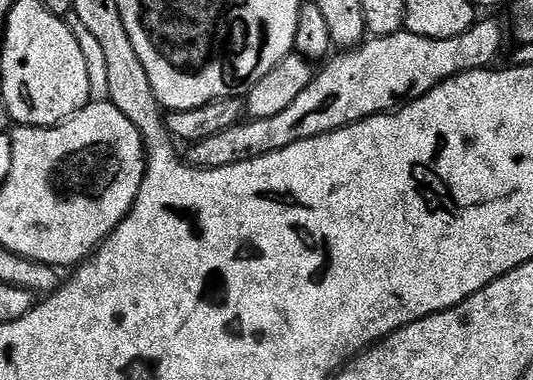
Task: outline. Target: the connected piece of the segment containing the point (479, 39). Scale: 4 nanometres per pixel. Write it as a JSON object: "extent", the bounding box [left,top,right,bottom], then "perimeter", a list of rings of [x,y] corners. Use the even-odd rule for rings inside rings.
{"extent":[189,18,502,170],"perimeter":[[[486,18],[475,21],[468,32],[460,36],[452,36],[448,40],[432,40],[409,34],[404,28],[392,36],[383,38],[371,37],[361,44],[338,52],[325,63],[321,71],[315,73],[314,79],[276,116],[267,118],[250,118],[237,122],[232,128],[224,132],[218,132],[216,136],[210,136],[208,140],[193,143],[189,147],[189,161],[193,165],[201,166],[208,170],[216,168],[228,168],[232,164],[240,164],[244,160],[259,158],[265,154],[276,152],[280,148],[288,148],[288,144],[296,144],[300,140],[308,140],[314,136],[327,134],[333,130],[344,128],[348,124],[356,124],[365,118],[371,118],[377,114],[391,113],[403,105],[407,100],[413,100],[432,92],[444,80],[448,80],[457,74],[472,72],[473,70],[484,70],[495,65],[498,53],[502,50],[502,26],[494,18]]]}

